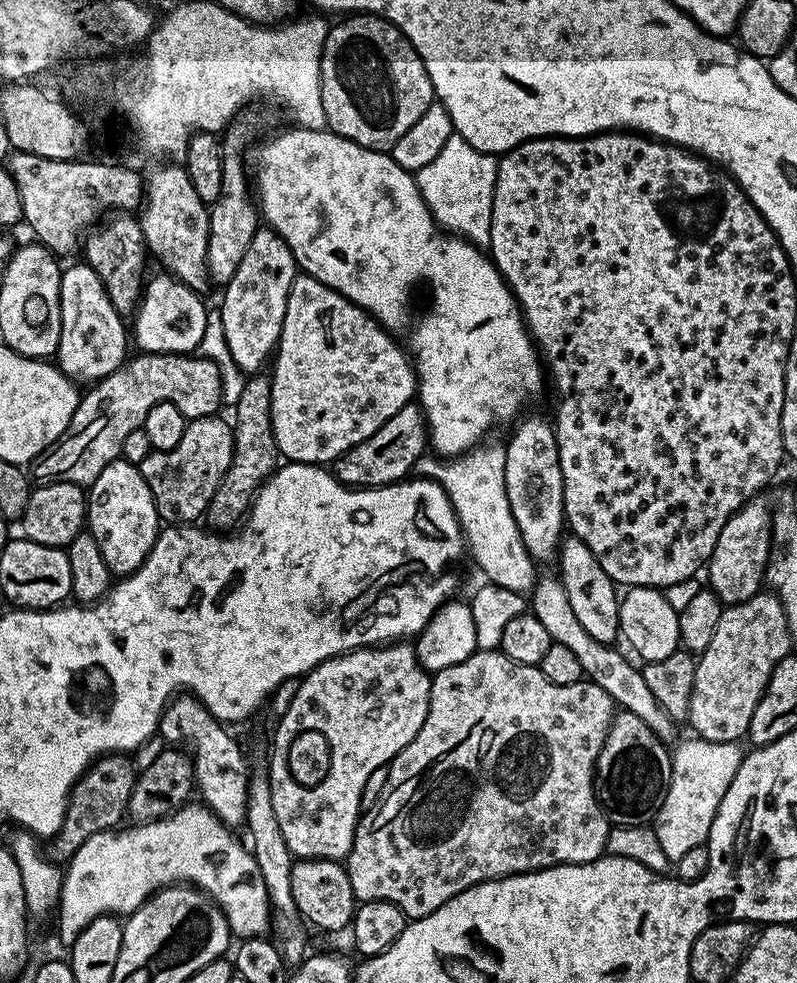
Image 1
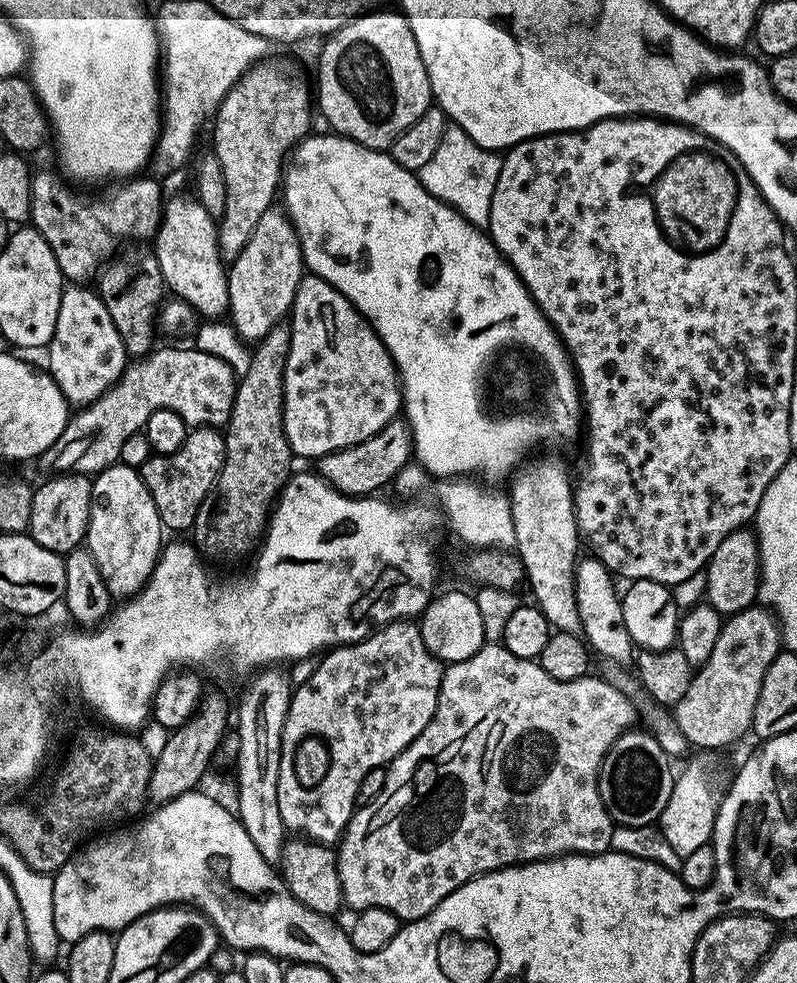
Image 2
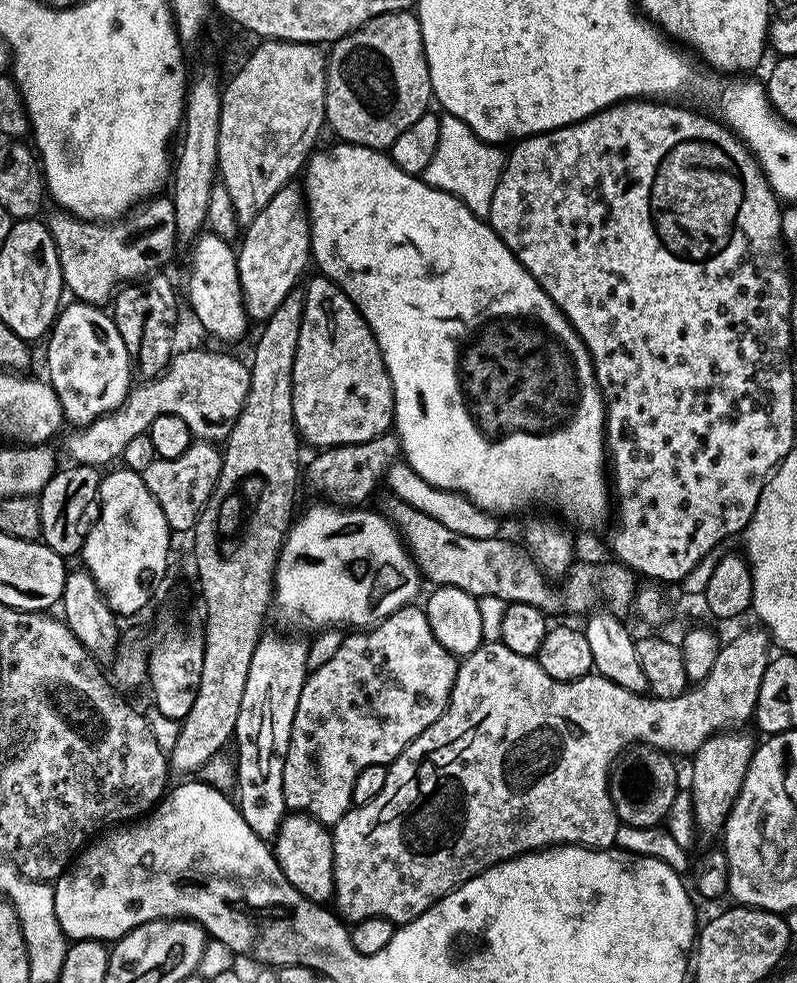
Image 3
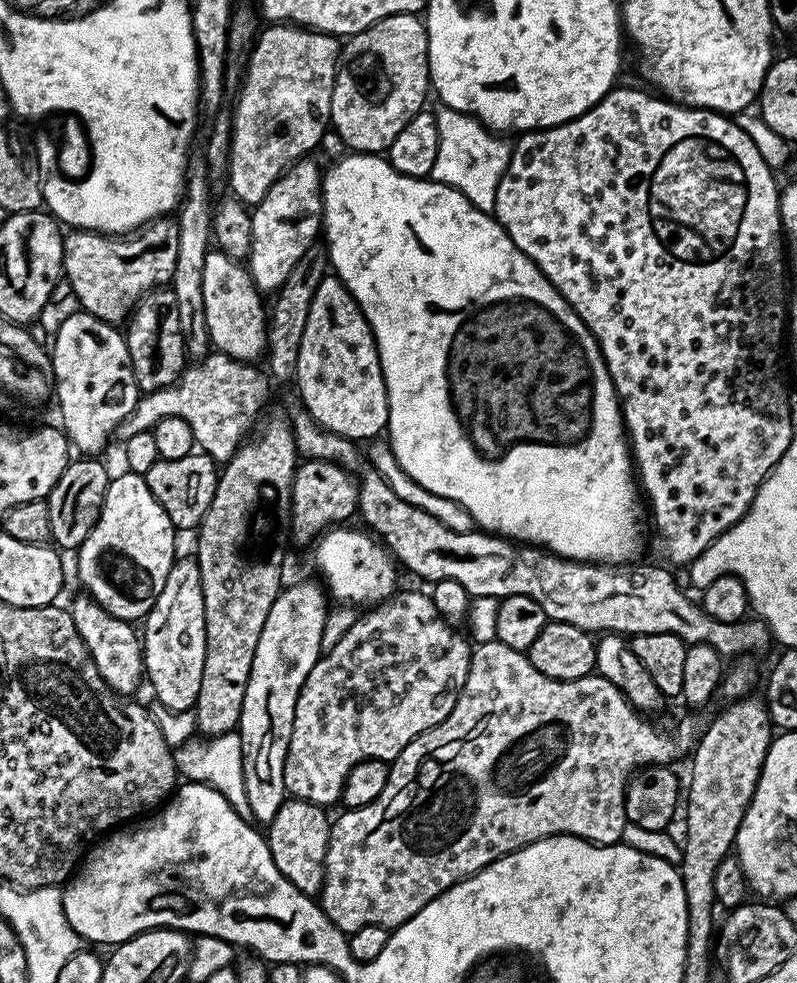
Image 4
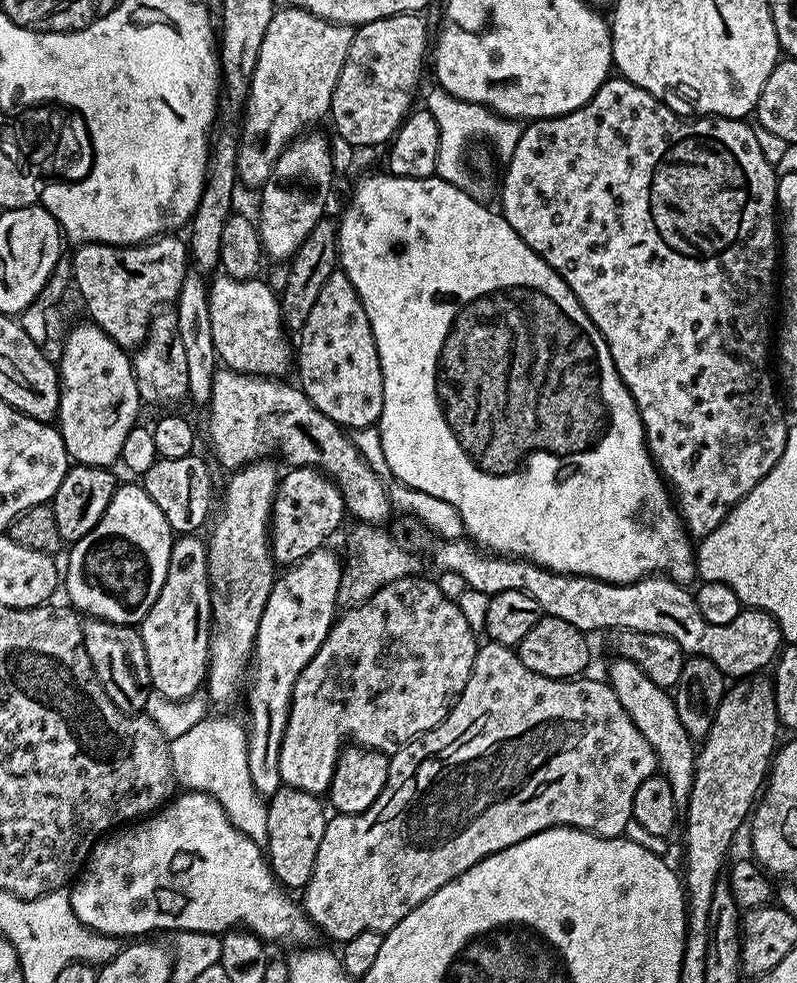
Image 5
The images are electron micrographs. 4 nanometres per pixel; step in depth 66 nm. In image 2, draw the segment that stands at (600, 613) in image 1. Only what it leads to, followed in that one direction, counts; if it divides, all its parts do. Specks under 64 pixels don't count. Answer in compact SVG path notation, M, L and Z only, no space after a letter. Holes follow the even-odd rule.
M595 558L581 559L576 566L576 596L578 615L581 619L581 633L589 649L598 657L613 660L614 663L627 665L632 656L634 643L623 617L621 593L617 590L617 581L608 568Z

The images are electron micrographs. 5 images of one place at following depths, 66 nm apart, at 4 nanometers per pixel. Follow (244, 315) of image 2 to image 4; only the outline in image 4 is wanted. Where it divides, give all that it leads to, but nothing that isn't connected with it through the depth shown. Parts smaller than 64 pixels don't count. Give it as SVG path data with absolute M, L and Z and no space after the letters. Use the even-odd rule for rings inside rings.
M301 158L291 164L266 190L266 198L251 209L252 245L246 267L261 293L274 294L298 266L298 258L317 243L324 219L322 168L312 158Z

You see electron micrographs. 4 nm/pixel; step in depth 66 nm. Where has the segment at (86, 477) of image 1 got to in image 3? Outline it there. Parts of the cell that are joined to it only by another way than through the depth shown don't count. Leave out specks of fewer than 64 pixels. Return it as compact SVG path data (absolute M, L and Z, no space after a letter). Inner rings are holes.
M192 348L189 352L177 351L168 363L168 367L160 376L152 380L137 383L128 397L116 407L115 412L108 412L93 424L86 424L72 430L68 436L68 456L72 464L91 464L105 466L111 460L119 461L124 455L127 444L138 434L147 432L149 426L162 414L174 414L190 426L193 437L204 442L223 442L228 439L230 430L246 402L246 394L250 386L249 365L244 364L236 356L227 356L224 352L203 352L200 348Z

